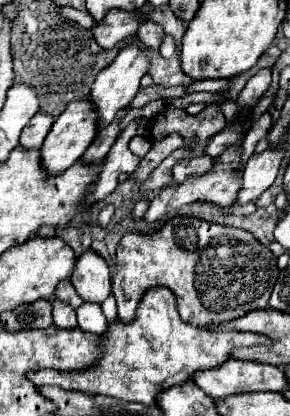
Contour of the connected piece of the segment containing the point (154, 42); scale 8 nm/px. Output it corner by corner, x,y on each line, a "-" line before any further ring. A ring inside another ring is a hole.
144,22
140,28
138,28
138,38
142,42
142,46
150,52
160,52
160,44
162,44
162,38
164,38
164,32
162,32
162,26
156,24
156,22

